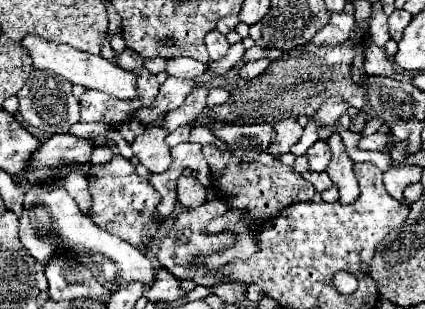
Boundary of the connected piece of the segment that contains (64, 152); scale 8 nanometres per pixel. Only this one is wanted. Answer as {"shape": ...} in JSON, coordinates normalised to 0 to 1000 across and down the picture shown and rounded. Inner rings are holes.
{"shape":[[[122,437],[104,456],[71,508],[66,547],[52,553],[38,579],[38,605],[66,618],[80,586],[127,573],[165,528],[202,528],[216,495],[212,450],[184,450],[169,437]]]}

